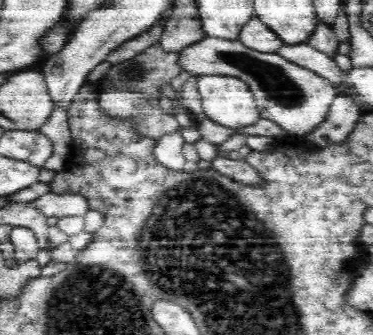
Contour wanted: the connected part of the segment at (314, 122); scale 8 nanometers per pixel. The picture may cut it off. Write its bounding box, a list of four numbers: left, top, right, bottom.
[177,37,338,142]

